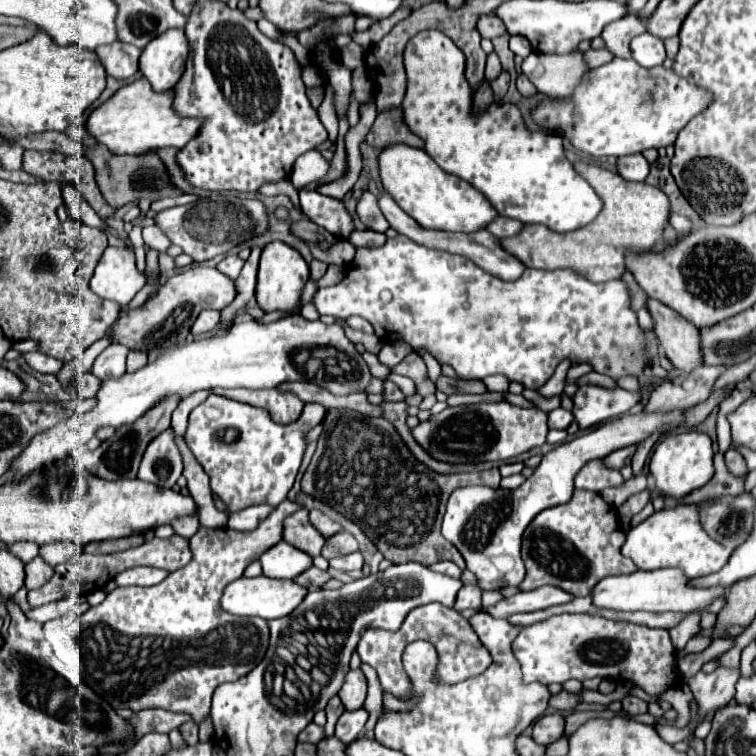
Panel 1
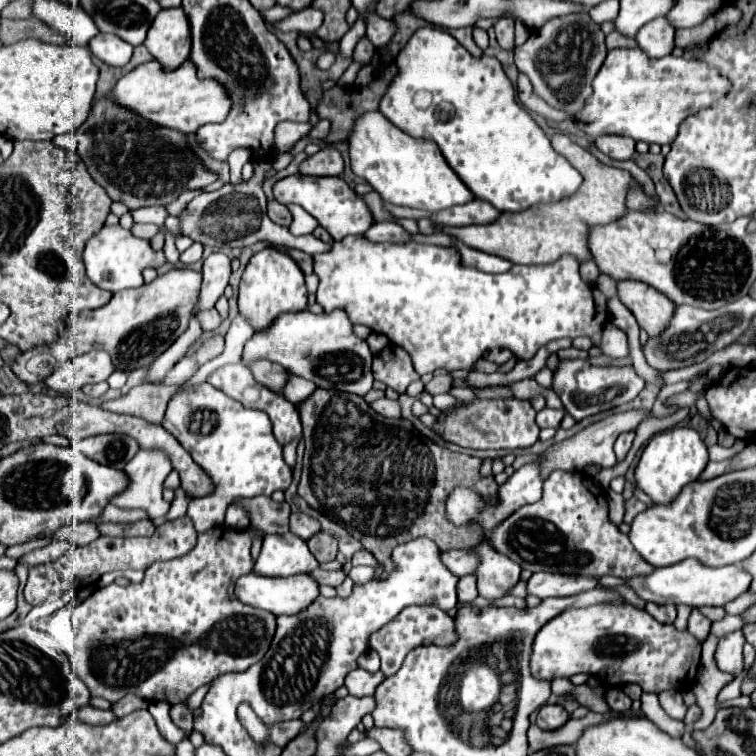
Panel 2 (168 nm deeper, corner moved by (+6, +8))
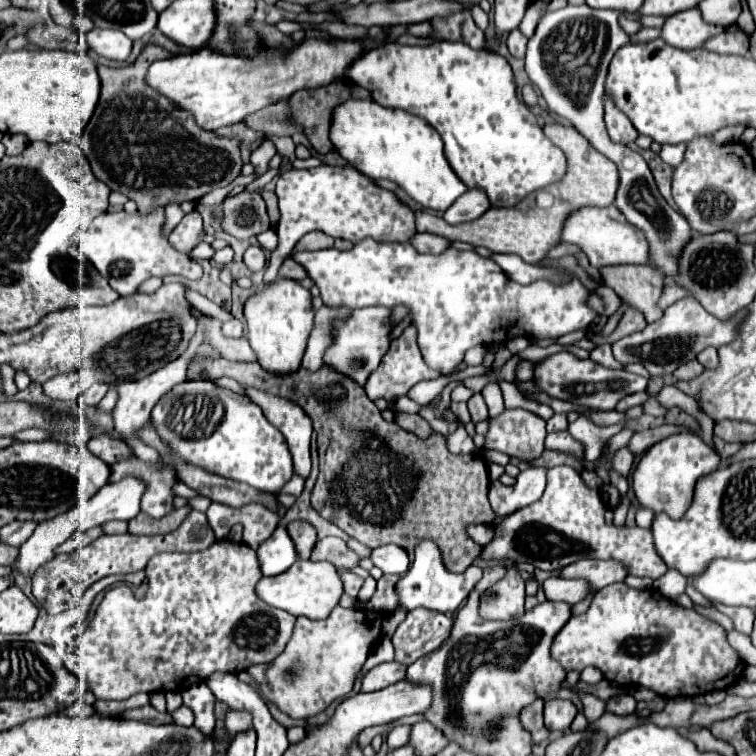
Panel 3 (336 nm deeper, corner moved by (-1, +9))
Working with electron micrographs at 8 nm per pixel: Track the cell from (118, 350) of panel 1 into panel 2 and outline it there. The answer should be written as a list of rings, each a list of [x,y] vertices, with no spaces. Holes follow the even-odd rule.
[[[90,351],[60,365],[48,379],[44,379],[44,385],[56,393],[80,397],[84,385],[106,381],[112,371],[114,367],[106,351]]]

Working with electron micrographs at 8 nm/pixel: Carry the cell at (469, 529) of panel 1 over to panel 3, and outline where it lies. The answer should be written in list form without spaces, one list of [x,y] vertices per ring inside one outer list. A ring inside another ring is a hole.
[[[507,566],[507,574],[489,590],[481,594],[481,616],[509,620],[521,616],[525,602],[525,580],[517,566]]]

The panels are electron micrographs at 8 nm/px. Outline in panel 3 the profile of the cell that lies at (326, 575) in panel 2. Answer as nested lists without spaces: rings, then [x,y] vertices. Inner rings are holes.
[[[343,572],[341,580],[343,580],[343,586],[345,586],[345,594],[349,594],[349,596],[355,598],[357,592],[359,592],[359,588],[361,588],[361,584],[363,584],[363,578],[359,578],[353,572]]]

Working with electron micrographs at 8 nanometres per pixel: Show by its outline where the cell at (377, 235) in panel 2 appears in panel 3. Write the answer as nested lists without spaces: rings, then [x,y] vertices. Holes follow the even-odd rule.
[[[415,234],[409,238],[409,244],[415,246],[415,250],[419,252],[431,252],[431,254],[439,254],[445,248],[449,248],[449,240],[441,238],[437,234]]]

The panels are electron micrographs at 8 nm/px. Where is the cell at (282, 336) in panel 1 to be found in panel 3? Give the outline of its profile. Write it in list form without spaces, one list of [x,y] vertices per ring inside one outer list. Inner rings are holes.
[[[359,308],[351,310],[347,318],[337,318],[331,324],[331,336],[333,342],[327,346],[323,354],[323,366],[331,366],[333,370],[339,370],[339,374],[347,374],[351,380],[355,380],[359,386],[365,386],[369,374],[379,366],[383,354],[389,348],[389,314],[387,308]]]

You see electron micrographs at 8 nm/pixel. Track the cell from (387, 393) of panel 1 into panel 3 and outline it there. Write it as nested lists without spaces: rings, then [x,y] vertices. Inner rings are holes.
[[[407,326],[407,328],[403,330],[403,334],[401,334],[397,340],[391,342],[391,346],[389,346],[387,354],[383,356],[383,360],[381,360],[379,368],[375,370],[375,374],[369,376],[369,380],[367,380],[367,384],[365,384],[365,392],[367,392],[367,396],[369,396],[371,400],[375,400],[375,398],[393,400],[393,398],[397,398],[397,396],[407,394],[409,388],[413,388],[417,382],[421,382],[421,380],[433,380],[433,378],[437,378],[437,376],[439,376],[439,372],[431,370],[431,368],[425,364],[421,352],[419,352],[419,348],[417,348],[415,328],[413,328],[413,326]]]

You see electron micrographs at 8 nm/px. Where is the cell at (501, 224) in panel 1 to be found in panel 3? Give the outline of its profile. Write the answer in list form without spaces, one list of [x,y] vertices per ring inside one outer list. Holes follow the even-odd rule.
[[[467,190],[461,198],[455,200],[451,208],[445,210],[443,220],[449,224],[461,224],[461,222],[471,222],[483,216],[491,208],[489,198],[483,190]]]

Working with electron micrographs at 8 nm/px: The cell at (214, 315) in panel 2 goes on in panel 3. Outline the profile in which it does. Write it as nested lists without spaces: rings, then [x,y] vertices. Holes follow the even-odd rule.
[[[231,318],[227,322],[223,322],[223,336],[227,338],[239,338],[243,334],[243,322],[237,318]]]

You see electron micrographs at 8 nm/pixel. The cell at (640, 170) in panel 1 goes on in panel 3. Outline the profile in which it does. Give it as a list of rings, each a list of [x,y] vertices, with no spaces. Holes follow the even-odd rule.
[[[605,96],[605,126],[607,126],[609,138],[619,144],[635,142],[635,138],[639,136],[639,132],[633,128],[627,116],[621,114],[621,110],[617,110],[615,104],[607,96]]]

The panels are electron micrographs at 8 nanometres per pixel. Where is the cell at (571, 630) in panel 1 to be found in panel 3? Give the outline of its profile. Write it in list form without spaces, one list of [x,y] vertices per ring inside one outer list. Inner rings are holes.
[[[623,582],[601,588],[595,592],[587,612],[571,616],[551,644],[551,656],[565,668],[565,672],[581,672],[587,666],[595,666],[609,682],[617,682],[619,686],[645,686],[663,698],[677,698],[683,694],[697,696],[711,690],[725,690],[729,684],[735,684],[743,672],[743,662],[729,646],[725,630],[717,622],[697,614],[695,610],[675,606],[657,590],[633,590]]]

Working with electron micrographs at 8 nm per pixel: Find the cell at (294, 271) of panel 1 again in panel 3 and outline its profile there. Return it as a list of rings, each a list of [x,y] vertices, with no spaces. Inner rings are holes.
[[[277,278],[271,284],[263,284],[253,296],[247,298],[243,314],[247,322],[247,338],[259,358],[259,364],[275,374],[287,374],[297,370],[315,316],[311,292],[303,288],[297,280]]]

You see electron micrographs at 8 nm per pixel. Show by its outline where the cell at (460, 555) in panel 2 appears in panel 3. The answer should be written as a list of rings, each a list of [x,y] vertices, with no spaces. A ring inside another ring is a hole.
[[[567,464],[555,466],[547,472],[547,488],[543,496],[535,504],[507,514],[495,526],[493,540],[483,546],[477,558],[497,562],[511,560],[515,564],[529,562],[545,572],[561,570],[583,558],[617,560],[631,576],[647,576],[651,580],[661,578],[667,572],[667,566],[655,552],[651,530],[639,526],[607,526],[605,512],[607,506],[603,504],[599,490],[585,486],[575,468]]]

